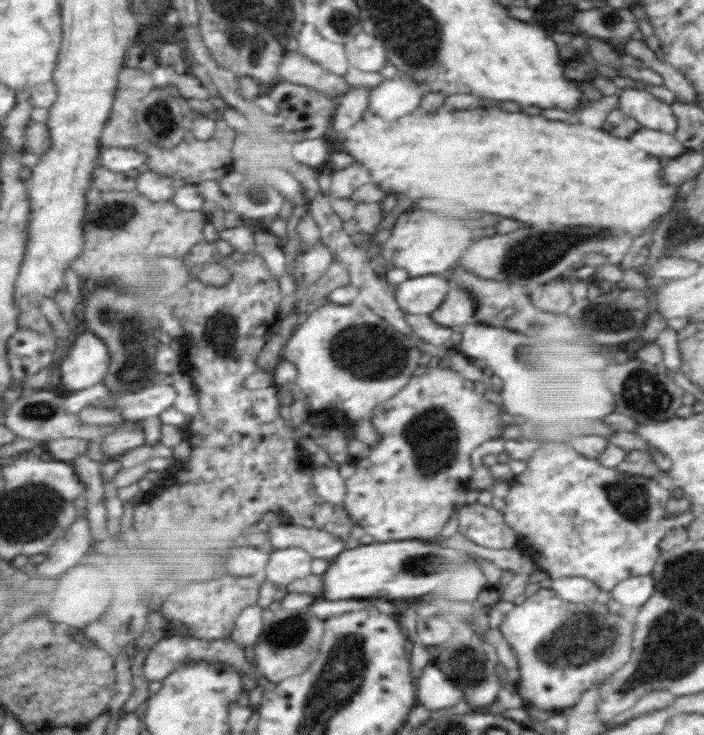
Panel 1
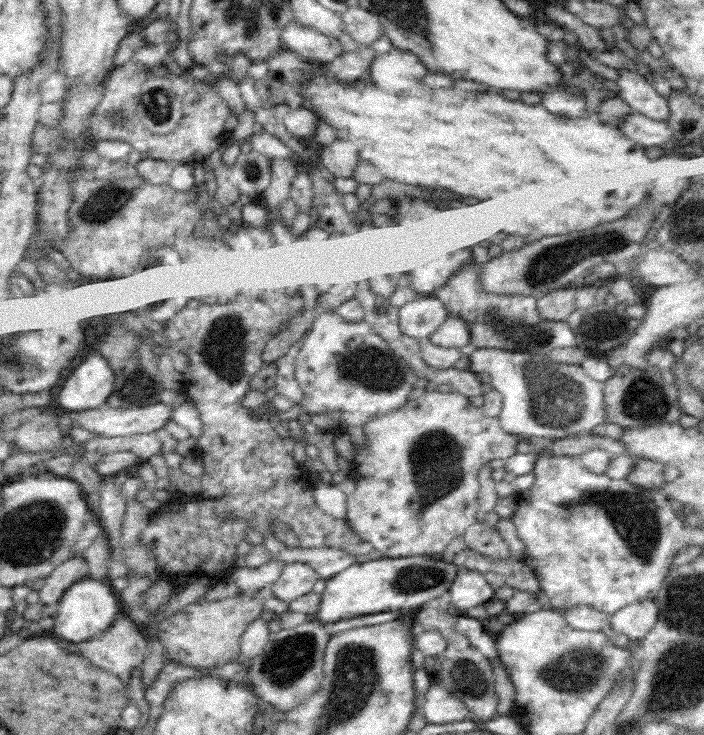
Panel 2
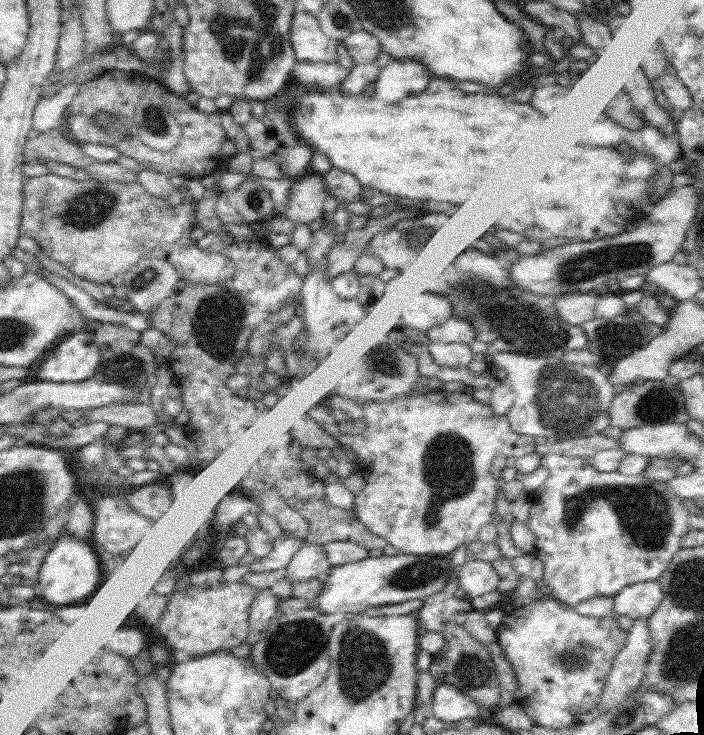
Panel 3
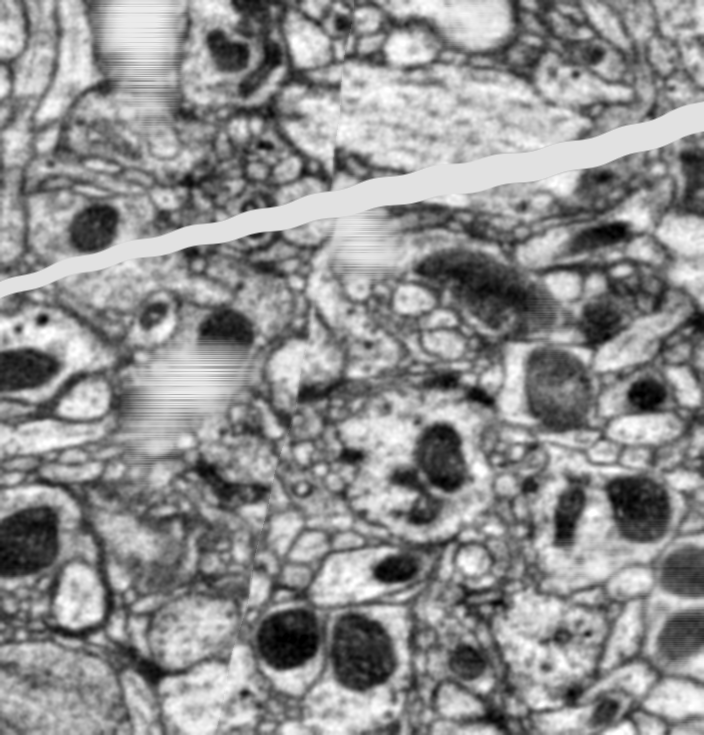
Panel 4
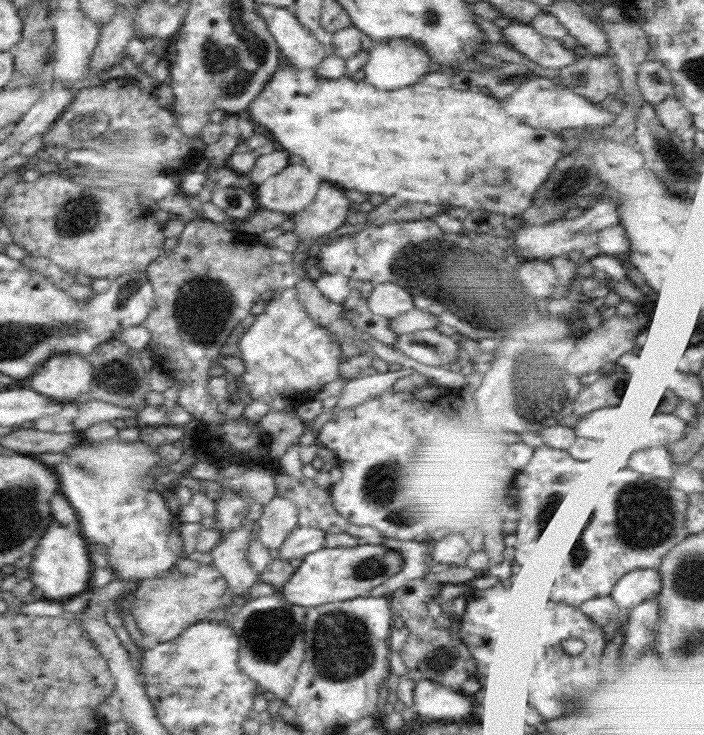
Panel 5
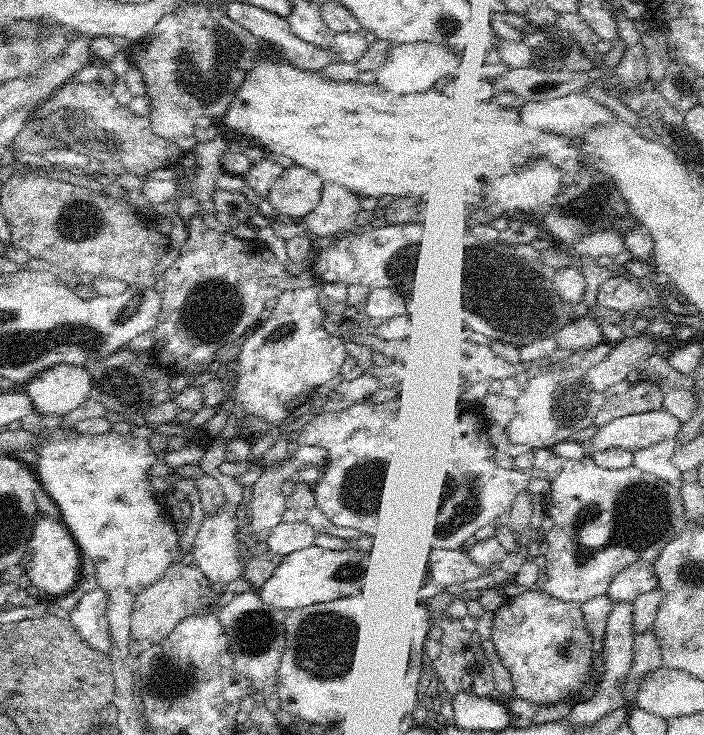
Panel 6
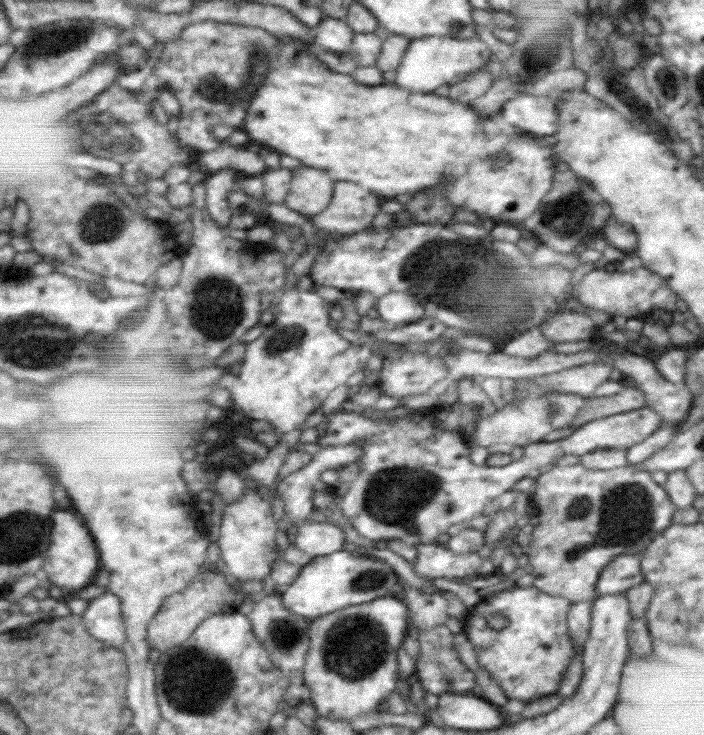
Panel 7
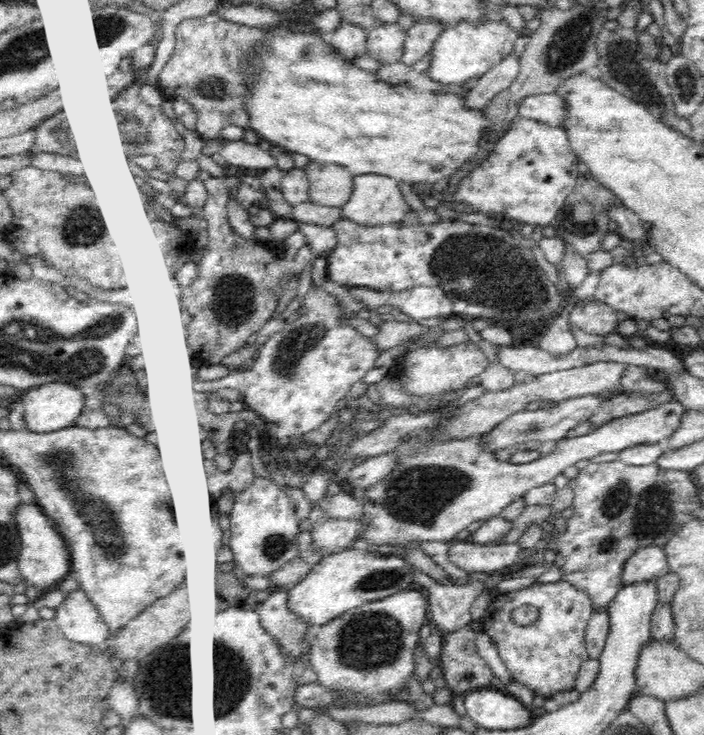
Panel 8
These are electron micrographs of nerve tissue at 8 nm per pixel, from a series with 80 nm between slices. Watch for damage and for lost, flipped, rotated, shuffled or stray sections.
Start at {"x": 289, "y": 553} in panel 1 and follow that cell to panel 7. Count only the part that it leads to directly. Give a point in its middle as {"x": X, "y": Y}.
{"x": 314, "y": 540}

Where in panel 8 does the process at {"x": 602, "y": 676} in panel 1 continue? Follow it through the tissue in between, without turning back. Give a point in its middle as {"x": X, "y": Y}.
{"x": 547, "y": 657}

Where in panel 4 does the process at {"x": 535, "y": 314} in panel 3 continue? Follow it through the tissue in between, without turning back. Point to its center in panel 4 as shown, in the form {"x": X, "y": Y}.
{"x": 473, "y": 276}

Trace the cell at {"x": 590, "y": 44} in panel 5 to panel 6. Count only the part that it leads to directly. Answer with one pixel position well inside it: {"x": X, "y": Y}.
{"x": 591, "y": 9}

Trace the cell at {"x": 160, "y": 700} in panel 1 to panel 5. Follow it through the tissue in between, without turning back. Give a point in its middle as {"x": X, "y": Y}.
{"x": 201, "y": 696}

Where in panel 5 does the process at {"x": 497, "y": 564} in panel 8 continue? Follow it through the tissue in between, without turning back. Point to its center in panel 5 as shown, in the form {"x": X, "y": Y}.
{"x": 416, "y": 563}

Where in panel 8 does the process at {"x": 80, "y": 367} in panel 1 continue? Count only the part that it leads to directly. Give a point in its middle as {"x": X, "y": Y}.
{"x": 56, "y": 406}

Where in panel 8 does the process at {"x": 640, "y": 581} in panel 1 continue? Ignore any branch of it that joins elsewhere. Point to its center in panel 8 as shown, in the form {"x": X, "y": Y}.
{"x": 649, "y": 564}

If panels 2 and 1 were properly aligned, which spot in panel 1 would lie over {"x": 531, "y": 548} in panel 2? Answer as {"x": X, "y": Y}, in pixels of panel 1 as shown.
{"x": 528, "y": 531}

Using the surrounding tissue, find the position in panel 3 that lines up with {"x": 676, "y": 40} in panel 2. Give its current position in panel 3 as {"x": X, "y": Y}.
{"x": 689, "y": 58}

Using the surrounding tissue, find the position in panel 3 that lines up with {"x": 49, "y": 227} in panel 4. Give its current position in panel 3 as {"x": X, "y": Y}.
{"x": 40, "y": 210}

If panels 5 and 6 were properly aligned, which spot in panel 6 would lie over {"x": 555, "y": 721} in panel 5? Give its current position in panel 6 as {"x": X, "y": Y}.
{"x": 551, "y": 717}

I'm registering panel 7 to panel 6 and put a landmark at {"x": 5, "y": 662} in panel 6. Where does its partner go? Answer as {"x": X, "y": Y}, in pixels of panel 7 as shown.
{"x": 18, "y": 664}

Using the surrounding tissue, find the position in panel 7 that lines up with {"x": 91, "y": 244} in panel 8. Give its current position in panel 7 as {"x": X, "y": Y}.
{"x": 111, "y": 240}

